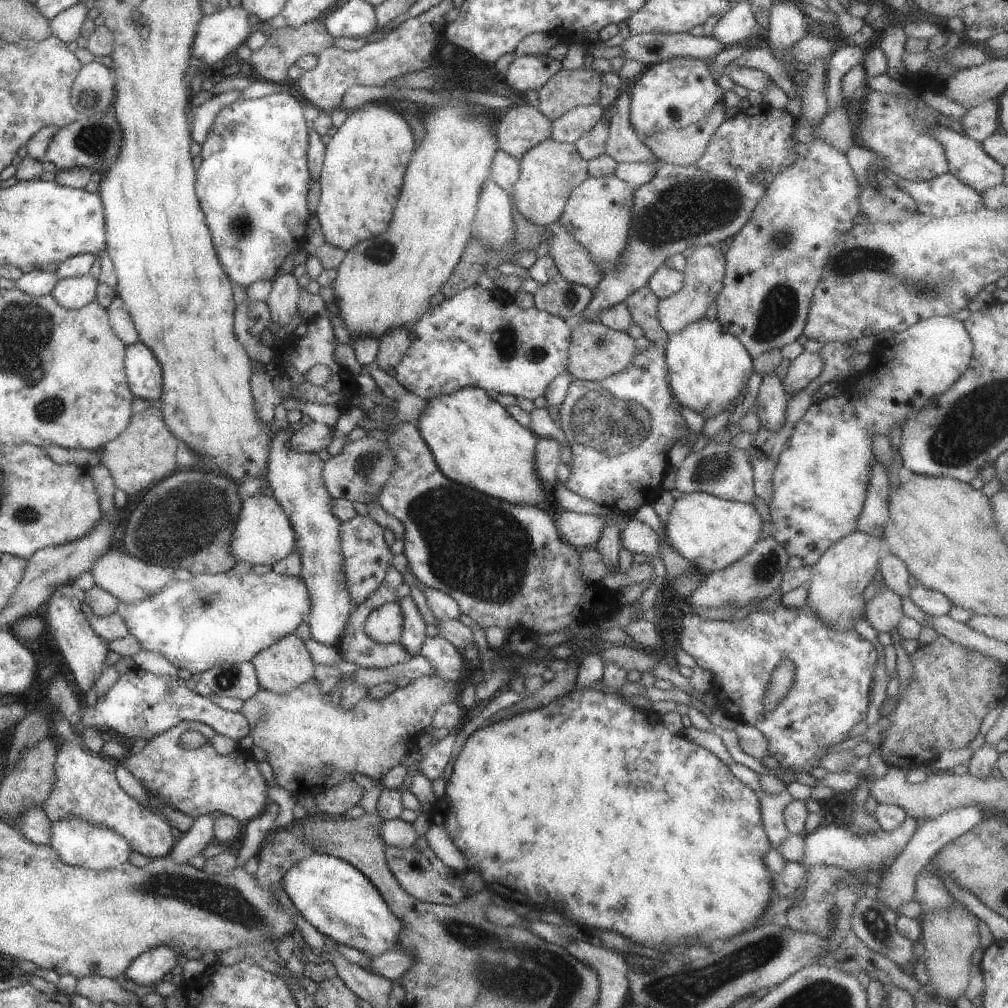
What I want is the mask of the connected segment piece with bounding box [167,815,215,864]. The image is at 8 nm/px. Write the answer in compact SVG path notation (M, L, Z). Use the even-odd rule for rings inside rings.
M213 815L195 817L189 830L175 842L167 857L177 864L187 863L191 856L195 856L208 844L215 842L213 825Z

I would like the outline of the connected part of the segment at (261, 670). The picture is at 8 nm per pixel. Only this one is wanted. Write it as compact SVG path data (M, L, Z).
M294 632L251 658L261 689L285 694L313 676L313 665L307 648Z

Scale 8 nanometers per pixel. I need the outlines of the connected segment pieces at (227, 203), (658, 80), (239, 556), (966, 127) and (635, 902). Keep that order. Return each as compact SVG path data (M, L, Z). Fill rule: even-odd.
M288 92L271 93L264 97L257 97L256 99L237 98L233 100L231 104L223 107L217 114L211 124L209 133L201 146L201 152L199 152L199 158L201 158L201 164L194 174L194 191L199 203L199 208L204 216L205 224L209 229L210 239L213 243L213 248L219 261L225 276L233 284L242 286L245 290L249 284L255 281L272 281L279 271L279 266L285 256L289 253L297 250L298 247L304 246L306 236L306 224L308 217L307 212L307 192L309 191L309 173L307 173L307 126L308 123L303 118L302 110L304 106L299 104L295 98L288 94Z
M675 57L647 68L632 84L628 100L628 121L640 138L668 128L678 129L703 118L703 114L722 101L724 91L714 82L710 69L701 59Z
M268 491L254 493L242 500L237 522L231 535L229 552L235 560L251 565L275 564L278 560L294 556L295 534L283 508Z
M987 100L983 104L967 108L959 123L963 133L980 144L987 136L997 131L997 117L996 101Z
M574 687L568 693L565 693L564 696L556 698L547 705L535 710L529 710L529 712L523 712L523 714L517 714L516 716L507 718L507 720L499 720L499 722L492 724L488 721L485 722L481 728L475 729L472 735L466 738L465 744L463 744L461 751L457 758L455 758L455 762L453 762L451 774L446 780L441 797L445 797L445 802L439 802L437 800L439 798L434 799L435 814L441 818L441 826L445 829L451 844L454 844L454 847L464 856L467 869L475 871L487 886L493 886L493 884L505 886L507 884L507 888L517 890L521 894L527 894L529 896L529 902L533 898L533 904L538 904L538 908L551 910L553 906L559 907L560 909L557 913L561 914L571 923L575 923L577 926L586 930L612 930L631 942L661 949L687 949L690 946L703 946L707 948L711 940L721 939L725 941L731 939L731 936L753 929L755 922L759 920L759 916L763 915L763 910L765 910L767 902L771 899L772 874L768 872L765 864L763 864L763 854L767 854L772 847L761 827L758 794L755 794L733 776L727 766L723 762L720 762L719 758L716 758L714 754L708 752L700 745L689 741L683 734L671 734L653 711L644 711L641 708L632 709L621 700L619 695L614 695L613 693L607 693L593 688L577 689Z

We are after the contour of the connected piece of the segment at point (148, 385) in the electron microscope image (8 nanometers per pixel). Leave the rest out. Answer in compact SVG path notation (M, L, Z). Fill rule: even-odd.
M139 340L125 347L124 373L134 398L158 400L162 387L161 368L151 350Z

